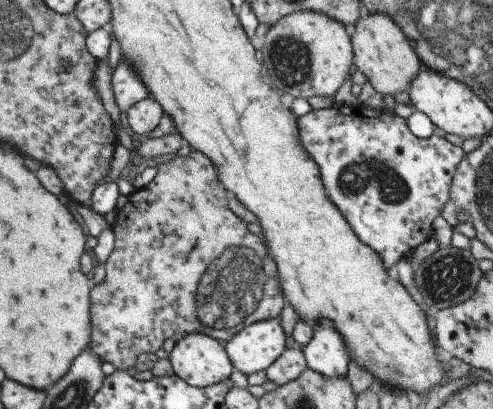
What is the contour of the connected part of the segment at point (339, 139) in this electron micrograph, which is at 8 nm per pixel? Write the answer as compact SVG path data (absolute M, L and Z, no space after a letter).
M359 104L313 109L299 117L299 125L304 147L308 147L312 159L320 163L320 171L324 171L324 183L328 183L332 203L340 207L342 217L354 227L352 233L360 235L360 241L368 243L388 267L433 237L432 220L446 203L453 171L465 154L460 146L435 133L427 138L416 137L408 131L406 120L390 109L364 110Z

